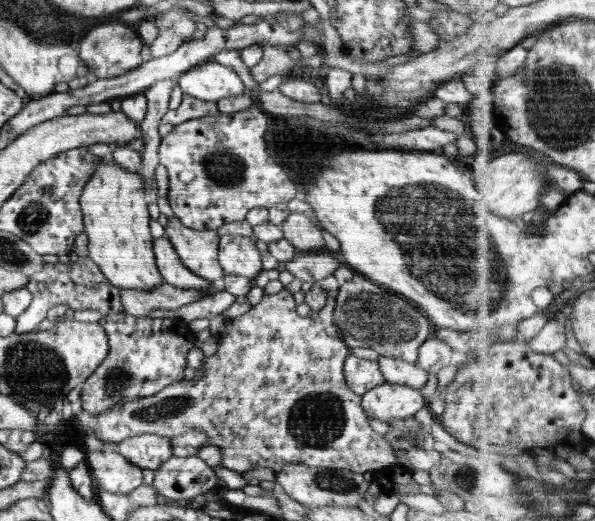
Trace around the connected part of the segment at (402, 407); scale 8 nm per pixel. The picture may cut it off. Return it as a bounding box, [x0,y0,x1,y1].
[361,382,426,422]

